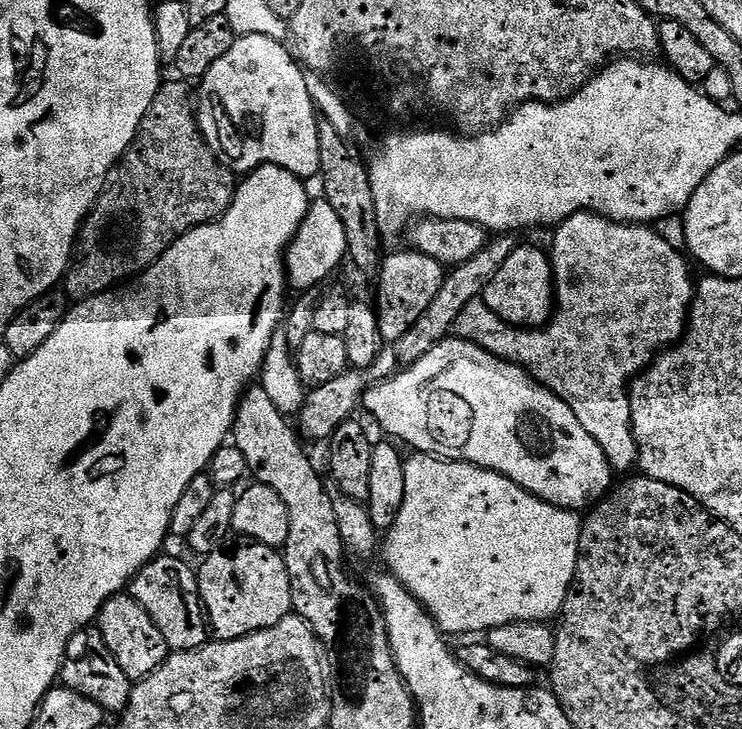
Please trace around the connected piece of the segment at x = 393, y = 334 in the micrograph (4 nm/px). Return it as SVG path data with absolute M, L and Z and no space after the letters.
M407 250L408 252L392 252L383 257L380 262L380 270L378 273L378 281L380 285L376 288L376 300L374 299L374 307L376 317L378 318L378 330L380 331L381 341L395 342L410 330L410 326L414 326L414 322L418 322L418 318L422 318L422 314L426 314L426 309L430 307L430 302L434 302L438 290L442 290L442 282L446 275L445 265L439 264L434 258L430 258L426 254L415 250Z

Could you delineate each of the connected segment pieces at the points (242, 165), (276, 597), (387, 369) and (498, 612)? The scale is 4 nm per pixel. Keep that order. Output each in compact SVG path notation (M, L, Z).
M250 34L249 36L237 38L234 46L230 46L229 52L226 53L226 58L218 58L218 62L214 62L214 66L210 66L210 70L206 70L206 74L198 84L200 92L198 88L198 99L195 101L194 111L196 113L196 122L200 126L204 141L210 146L210 150L215 154L219 164L233 174L250 174L256 168L265 166L285 168L290 170L292 176L301 178L307 178L307 176L315 177L319 173L318 115L316 116L316 108L312 105L313 89L306 82L305 73L305 69L298 63L297 57L283 43L275 41L274 38L263 37L262 34Z
M240 542L237 548L223 547L203 557L199 565L200 601L204 603L206 619L210 632L216 640L233 640L249 636L252 632L266 630L270 626L278 626L282 618L292 612L292 595L290 594L290 574L286 570L283 555L277 549L265 544Z
M392 346L381 347L378 358L374 366L369 368L349 367L347 372L338 374L338 378L333 378L331 382L325 382L324 385L311 389L305 395L304 405L298 413L298 432L305 441L321 440L327 442L332 439L334 430L342 426L342 422L353 419L361 407L364 394L374 384L381 380L391 380L398 371L398 361L396 358L396 349Z
M412 454L404 461L406 470L406 498L402 498L402 510L394 522L394 526L389 528L386 539L382 544L382 554L384 550L384 560L388 563L387 571L400 581L406 591L420 603L429 616L436 621L437 628L445 634L451 632L480 632L487 633L490 628L506 626L514 622L523 620L534 620L537 622L548 622L559 617L564 609L564 600L568 596L568 591L572 588L572 580L576 577L576 563L580 557L580 526L581 517L574 512L567 512L565 508L559 508L553 504L547 504L534 494L522 490L510 478L506 478L497 472L491 472L485 468L480 468L476 464L470 464L462 460L442 460L434 456L423 454Z

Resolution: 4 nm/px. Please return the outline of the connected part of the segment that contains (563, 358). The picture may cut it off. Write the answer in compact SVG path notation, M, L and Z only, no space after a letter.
M593 212L574 214L570 219L563 220L555 232L556 237L552 240L552 248L550 247L550 256L554 261L554 311L547 323L539 328L521 328L510 324L507 320L498 318L494 314L494 310L490 310L490 306L486 306L486 302L481 298L470 302L464 307L462 314L458 314L454 332L459 339L468 340L506 362L516 364L519 368L525 368L539 384L546 386L555 396L562 398L562 402L566 402L566 406L570 406L570 410L574 410L574 415L577 416L578 422L582 422L583 428L590 433L590 438L594 438L594 442L598 442L598 446L602 446L613 473L628 472L631 468L635 469L638 464L636 439L632 433L632 411L628 397L630 385L652 363L654 354L659 354L665 348L672 347L684 335L684 330L688 327L688 313L694 295L694 279L692 280L692 272L688 269L689 261L683 251L664 241L656 232L655 227L643 224L619 224L608 220L605 216L596 216Z

